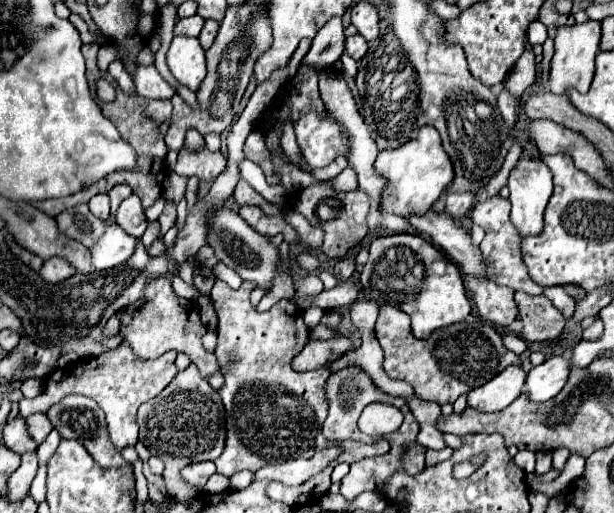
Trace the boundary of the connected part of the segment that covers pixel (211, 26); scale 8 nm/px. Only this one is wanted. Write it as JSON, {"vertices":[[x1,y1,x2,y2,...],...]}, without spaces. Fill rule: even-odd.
{"vertices":[[206,20,204,28,202,28,200,36,198,36,198,40,200,40,200,44,202,44,204,50,208,50,212,46,216,34,218,34,218,22,216,20]]}

